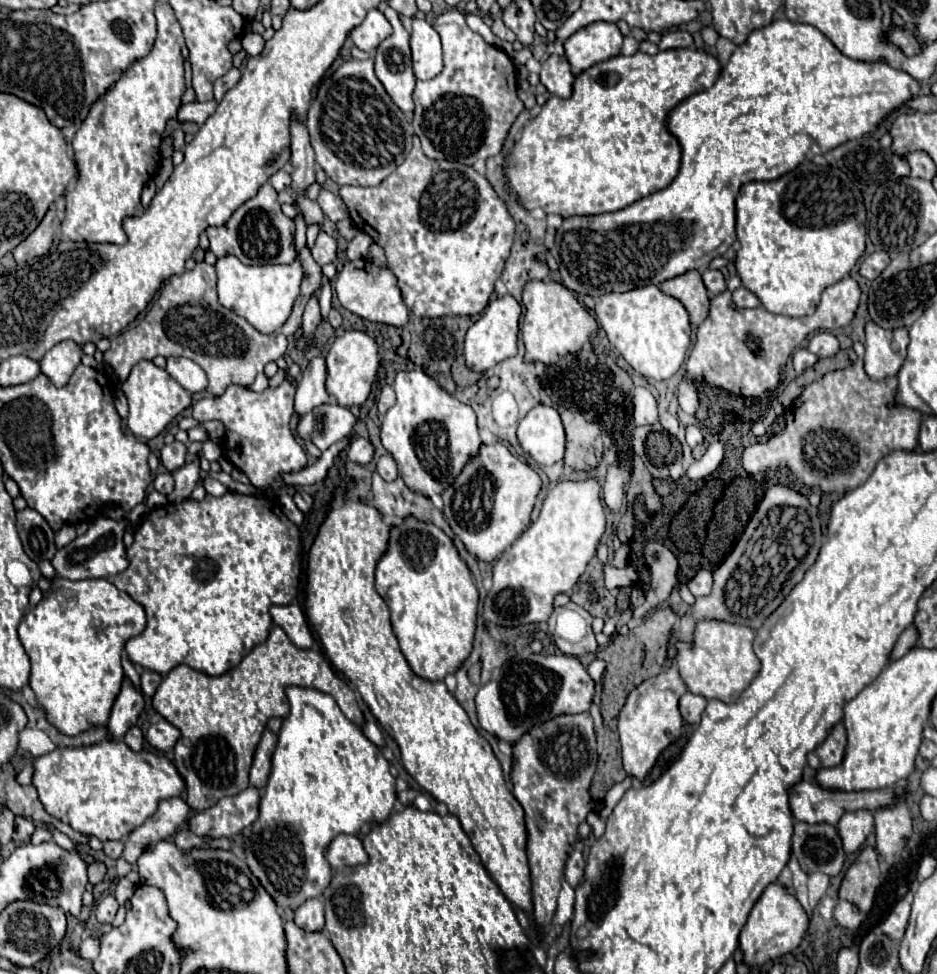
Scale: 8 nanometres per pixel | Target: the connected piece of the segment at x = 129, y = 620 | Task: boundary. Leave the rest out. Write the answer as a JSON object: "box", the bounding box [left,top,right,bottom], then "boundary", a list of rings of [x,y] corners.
{"box":[17,578,145,736],"boundary":[[[55,578],[41,602],[25,614],[17,634],[31,660],[31,688],[43,706],[47,720],[63,734],[77,736],[93,726],[105,726],[111,706],[121,690],[123,668],[121,652],[129,638],[139,636],[145,628],[143,608],[125,592],[119,592],[109,580],[67,580]]]}

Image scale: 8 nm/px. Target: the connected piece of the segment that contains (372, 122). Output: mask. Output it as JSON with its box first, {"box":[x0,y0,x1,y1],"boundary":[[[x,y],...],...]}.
{"box":[307,58,411,186],"boundary":[[[373,58],[367,60],[347,60],[329,78],[325,78],[317,90],[317,96],[307,112],[307,128],[311,134],[311,146],[315,148],[315,160],[325,170],[325,174],[339,186],[379,186],[395,168],[401,152],[401,162],[411,150],[411,122],[395,106],[395,102],[385,92],[383,84],[373,72]]]}

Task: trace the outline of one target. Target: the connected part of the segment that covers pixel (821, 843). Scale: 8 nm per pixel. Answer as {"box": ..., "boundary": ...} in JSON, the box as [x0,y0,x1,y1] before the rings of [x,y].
{"box":[793,822,845,876],"boundary":[[[797,822],[793,834],[793,854],[805,872],[823,872],[827,876],[837,876],[845,862],[845,850],[837,826],[825,822]]]}

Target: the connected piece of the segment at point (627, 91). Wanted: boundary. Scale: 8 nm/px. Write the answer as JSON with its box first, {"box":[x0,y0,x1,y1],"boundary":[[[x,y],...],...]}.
{"box":[503,48,721,216],"boundary":[[[693,48],[665,50],[655,56],[635,52],[633,56],[615,56],[599,62],[579,74],[573,82],[571,98],[563,100],[551,96],[541,112],[525,124],[521,140],[503,158],[505,186],[515,194],[525,210],[541,208],[545,214],[593,216],[621,210],[643,196],[667,188],[679,172],[681,148],[679,142],[667,132],[665,120],[681,100],[703,92],[715,84],[721,66],[719,60],[707,52]]]}

